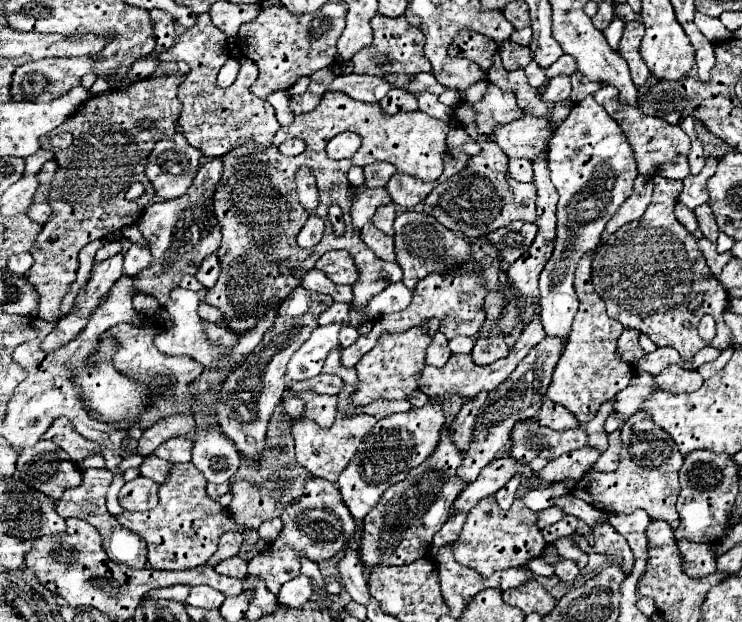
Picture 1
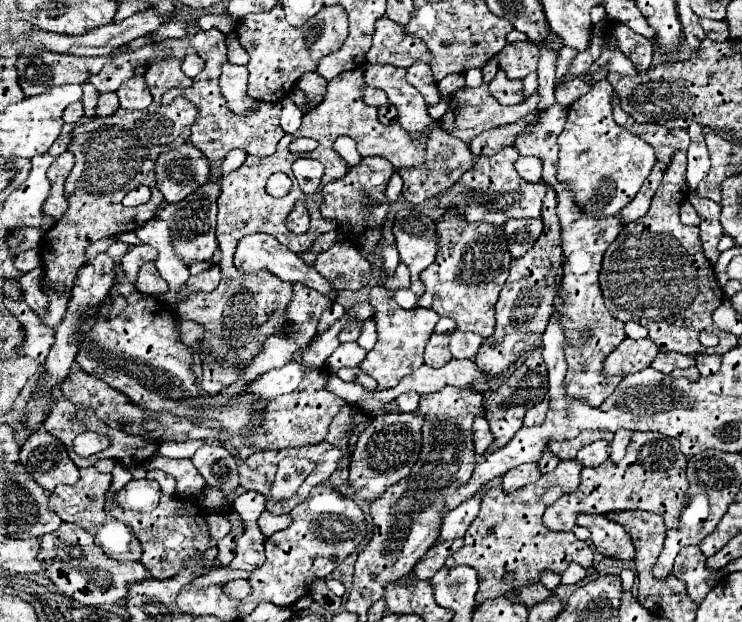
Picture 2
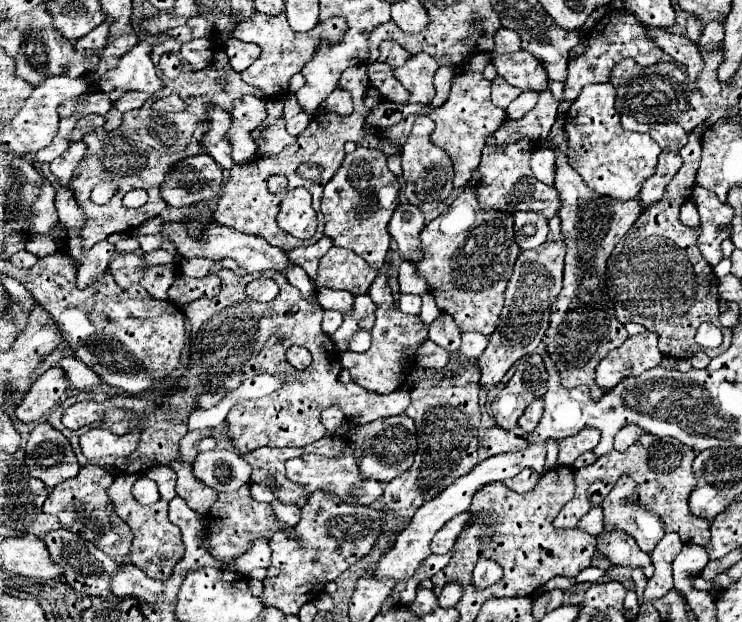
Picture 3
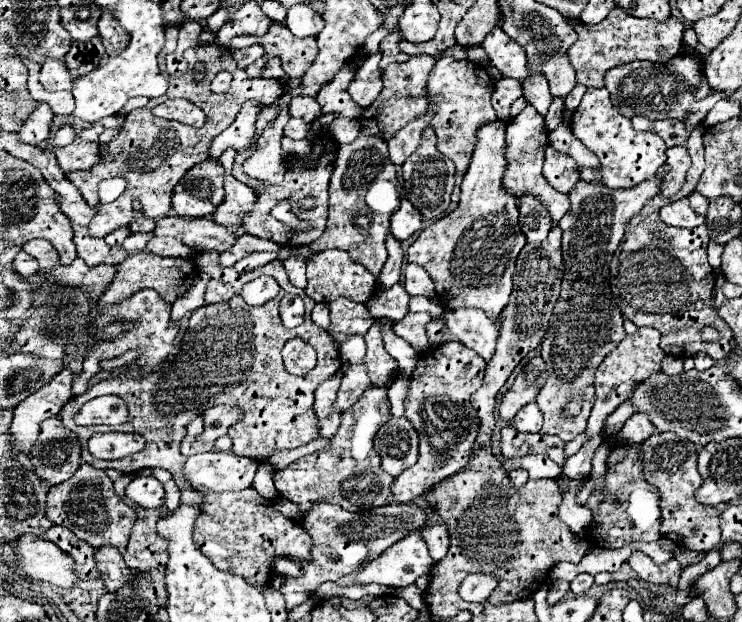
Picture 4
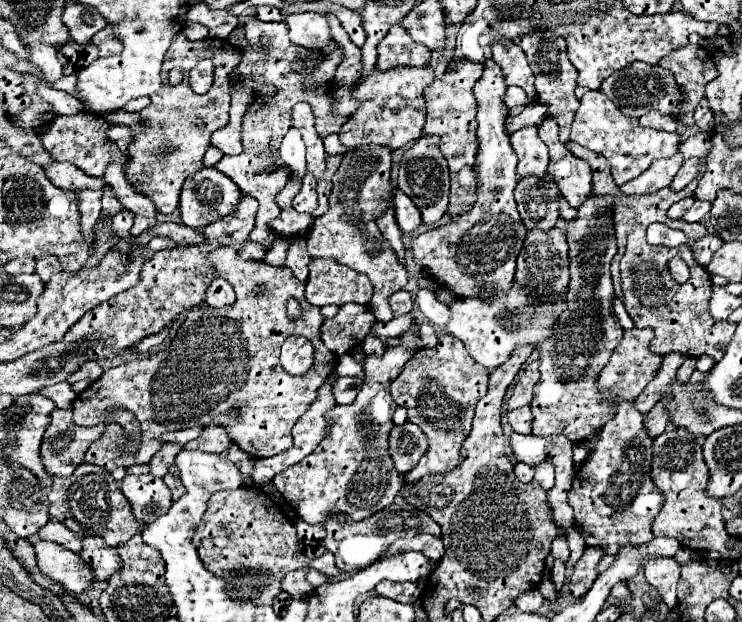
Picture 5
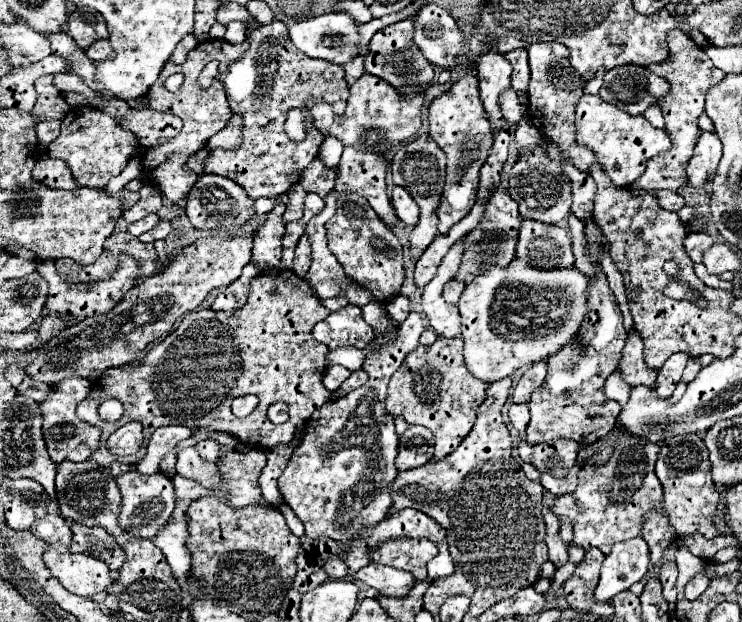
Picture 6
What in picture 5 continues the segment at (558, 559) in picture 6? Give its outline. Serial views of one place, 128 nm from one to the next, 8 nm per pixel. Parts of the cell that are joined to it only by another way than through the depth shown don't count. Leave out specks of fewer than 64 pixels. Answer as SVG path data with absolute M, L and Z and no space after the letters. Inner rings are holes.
M556 560L556 562L554 562L554 568L552 568L552 580L554 580L554 584L556 584L556 588L558 588L558 590L562 590L564 582L566 582L566 576L564 576L564 570L566 570L564 562Z

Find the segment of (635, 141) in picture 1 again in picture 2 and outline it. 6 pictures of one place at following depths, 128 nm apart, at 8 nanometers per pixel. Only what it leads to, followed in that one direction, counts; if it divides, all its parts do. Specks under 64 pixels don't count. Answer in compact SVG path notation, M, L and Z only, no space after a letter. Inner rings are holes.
M614 100L614 120L616 124L620 124L622 128L630 130L632 134L638 134L642 140L646 140L648 144L652 144L652 148L656 150L656 158L660 162L670 164L672 154L678 148L688 148L690 146L690 138L686 130L668 130L660 124L638 124L632 120L632 116L628 116L618 100Z

